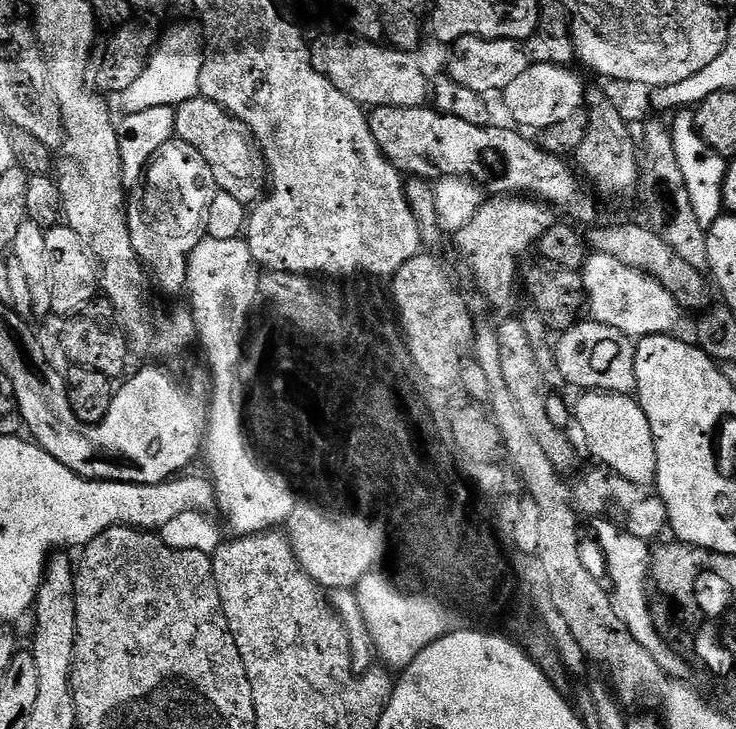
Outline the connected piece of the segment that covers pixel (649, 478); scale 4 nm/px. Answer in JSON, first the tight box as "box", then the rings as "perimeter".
{"box":[574,391,658,486],"perimeter":[[[585,391],[584,396],[574,404],[574,424],[580,427],[588,448],[592,451],[593,461],[599,462],[609,472],[621,476],[630,484],[652,486],[656,483],[658,470],[658,456],[654,450],[654,434],[650,434],[650,422],[646,422],[646,414],[642,410],[639,400],[631,395],[619,396],[617,392],[590,392]]]}

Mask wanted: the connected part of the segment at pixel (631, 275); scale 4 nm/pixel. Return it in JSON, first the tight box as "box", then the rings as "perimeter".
{"box":[582,252,682,338],"perimeter":[[[601,252],[589,255],[588,259],[584,261],[582,292],[586,297],[586,304],[588,300],[587,315],[591,319],[633,338],[662,336],[671,333],[672,327],[679,322],[680,315],[682,315],[680,305],[674,302],[674,298],[670,298],[668,291],[658,281],[647,276],[645,272],[639,272],[636,268],[618,262],[618,258],[610,258]]]}

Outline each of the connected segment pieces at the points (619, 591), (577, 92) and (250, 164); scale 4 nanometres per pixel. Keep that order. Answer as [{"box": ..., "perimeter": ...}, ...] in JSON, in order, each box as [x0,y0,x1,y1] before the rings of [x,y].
[{"box":[596,518,684,678],"perimeter":[[[604,518],[599,521],[596,528],[596,540],[600,543],[600,548],[604,551],[604,564],[608,567],[608,576],[612,579],[610,585],[610,595],[612,604],[617,612],[617,617],[628,627],[632,635],[648,655],[658,662],[658,666],[663,672],[668,673],[673,678],[683,677],[684,664],[676,657],[676,652],[668,648],[666,641],[660,637],[660,632],[656,629],[656,624],[652,621],[652,612],[648,609],[648,600],[644,597],[644,584],[646,588],[646,576],[640,573],[640,555],[646,548],[645,541],[634,538],[627,534],[622,534],[611,520]]]},{"box":[504,62,585,130],"perimeter":[[[532,62],[526,71],[514,78],[514,82],[510,82],[510,86],[504,88],[504,104],[521,129],[539,130],[546,126],[554,126],[554,122],[562,122],[570,118],[570,114],[585,107],[584,88],[580,85],[579,78],[569,70],[569,67],[551,62]]]},{"box":[174,94,266,206],"perimeter":[[[199,94],[175,105],[174,119],[175,139],[194,146],[194,150],[198,150],[198,154],[206,158],[219,191],[234,194],[234,198],[238,198],[238,202],[246,206],[261,199],[266,188],[266,165],[248,129],[239,120]]]}]

